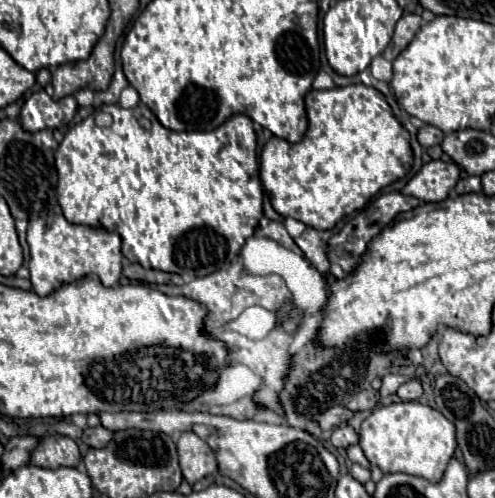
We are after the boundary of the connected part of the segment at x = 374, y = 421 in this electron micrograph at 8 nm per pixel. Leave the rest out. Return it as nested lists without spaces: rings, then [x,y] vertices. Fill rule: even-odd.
[[[399,402],[399,404],[389,404],[383,408],[373,410],[373,414],[361,424],[361,442],[359,446],[363,448],[367,460],[375,466],[379,466],[379,470],[383,474],[389,472],[403,472],[403,474],[413,474],[413,476],[421,476],[427,478],[429,482],[439,482],[447,462],[453,458],[453,452],[457,448],[457,440],[455,440],[455,426],[435,408],[419,404],[419,402]]]

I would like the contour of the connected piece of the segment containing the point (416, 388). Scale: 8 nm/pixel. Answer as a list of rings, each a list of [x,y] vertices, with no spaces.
[[[409,380],[407,384],[399,386],[399,390],[397,390],[397,396],[401,400],[417,400],[417,398],[421,398],[421,394],[423,394],[423,388],[421,388],[419,380]]]

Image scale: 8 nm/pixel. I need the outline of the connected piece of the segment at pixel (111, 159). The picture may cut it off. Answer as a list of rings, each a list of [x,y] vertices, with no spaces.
[[[111,104],[111,106],[103,106],[103,112],[109,112],[113,116],[111,128],[99,128],[95,124],[93,116],[89,116],[83,122],[75,124],[65,134],[63,142],[59,144],[59,148],[55,152],[55,168],[59,174],[57,200],[63,210],[63,216],[71,224],[105,226],[107,230],[117,232],[121,236],[123,256],[127,260],[137,262],[145,268],[175,272],[185,282],[191,282],[193,278],[199,278],[199,276],[207,276],[207,274],[219,270],[221,266],[235,262],[245,240],[255,234],[255,228],[263,216],[263,186],[259,180],[259,164],[257,164],[257,136],[255,136],[251,118],[247,118],[245,114],[235,114],[225,124],[221,124],[219,128],[215,128],[211,132],[175,132],[175,130],[165,130],[165,126],[161,126],[161,122],[155,118],[155,114],[145,104],[139,104],[135,108],[121,108],[117,104]]]

